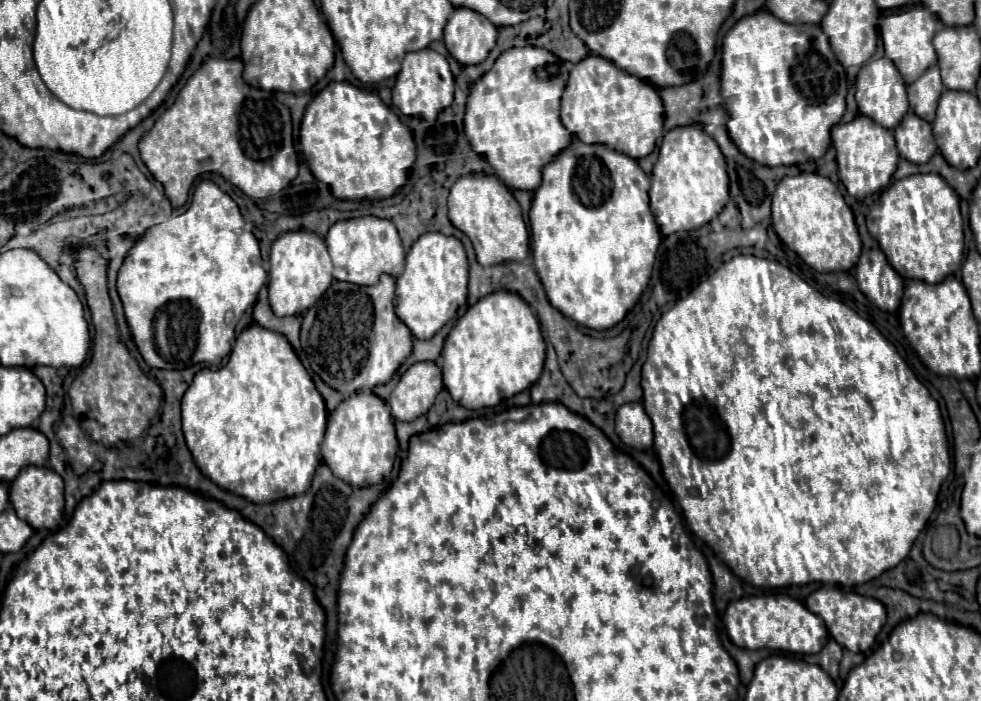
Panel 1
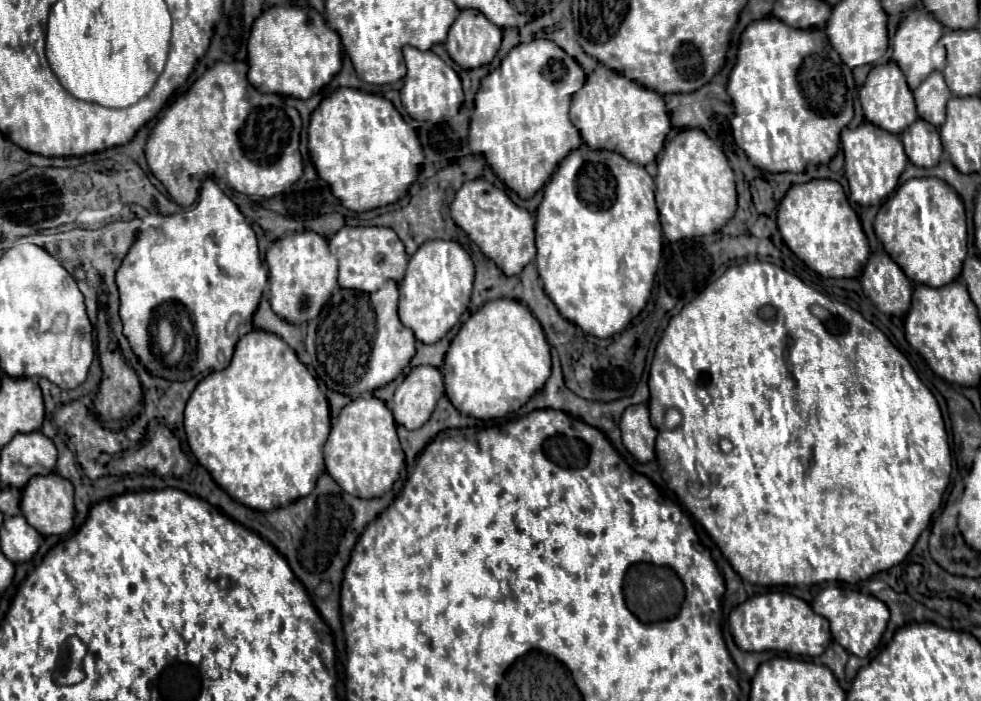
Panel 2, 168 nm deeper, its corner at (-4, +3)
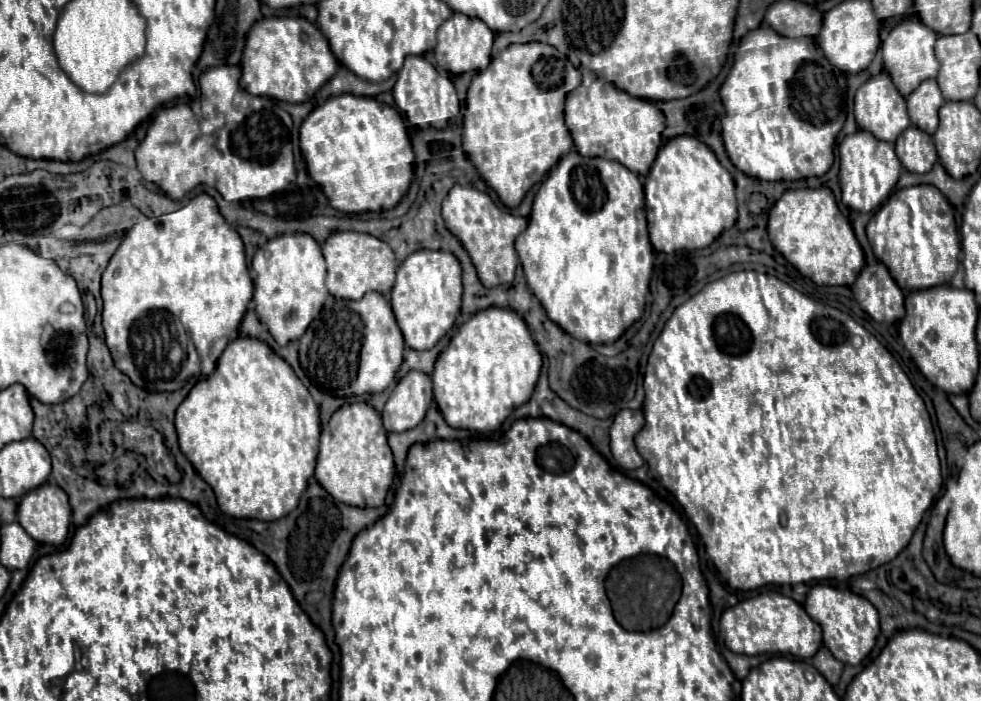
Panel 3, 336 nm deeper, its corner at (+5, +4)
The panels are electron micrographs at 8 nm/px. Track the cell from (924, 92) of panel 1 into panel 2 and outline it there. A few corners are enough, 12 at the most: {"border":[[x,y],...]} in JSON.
{"border":[[942,72],[914,90],[918,116],[934,126],[946,120],[948,92]]}

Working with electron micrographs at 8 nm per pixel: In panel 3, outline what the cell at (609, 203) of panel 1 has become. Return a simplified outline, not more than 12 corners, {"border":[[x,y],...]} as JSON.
{"border":[[565,155],[517,237],[547,317],[587,343],[641,319],[643,185]]}

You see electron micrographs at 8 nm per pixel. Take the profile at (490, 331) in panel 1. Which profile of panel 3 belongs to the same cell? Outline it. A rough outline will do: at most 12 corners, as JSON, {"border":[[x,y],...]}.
{"border":[[489,307],[431,374],[449,427],[487,433],[531,399],[541,353]]}

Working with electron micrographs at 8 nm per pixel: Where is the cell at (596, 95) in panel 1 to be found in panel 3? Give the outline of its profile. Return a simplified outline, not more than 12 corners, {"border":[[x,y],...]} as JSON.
{"border":[[607,81],[567,95],[583,157],[647,175],[661,147],[657,105]]}

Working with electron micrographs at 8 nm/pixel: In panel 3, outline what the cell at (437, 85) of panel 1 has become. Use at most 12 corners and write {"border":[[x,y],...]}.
{"border":[[407,57],[393,99],[415,127],[447,127],[459,113],[449,77]]}

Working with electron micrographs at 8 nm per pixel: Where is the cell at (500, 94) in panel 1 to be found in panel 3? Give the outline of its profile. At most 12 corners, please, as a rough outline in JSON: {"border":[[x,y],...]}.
{"border":[[547,43],[473,77],[463,149],[505,207],[567,155],[581,73]]}

